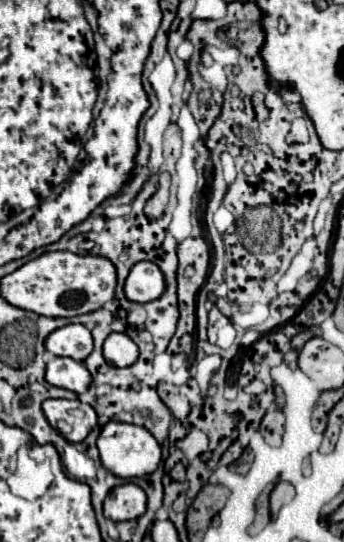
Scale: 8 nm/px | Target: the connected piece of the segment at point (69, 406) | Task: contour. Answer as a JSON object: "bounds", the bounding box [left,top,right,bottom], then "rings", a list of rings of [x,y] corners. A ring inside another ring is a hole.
{"bounds":[42,399,98,441],"rings":[[[46,399],[42,403],[44,415],[50,421],[52,427],[56,427],[58,421],[66,421],[72,427],[72,433],[66,437],[76,441],[84,441],[86,435],[98,425],[98,415],[92,409],[92,405],[82,401],[68,401],[68,399]]]}

